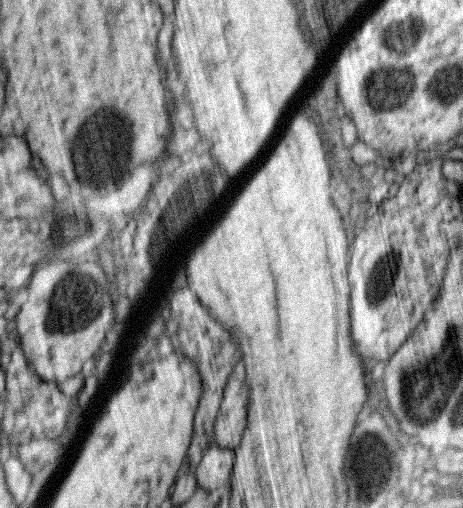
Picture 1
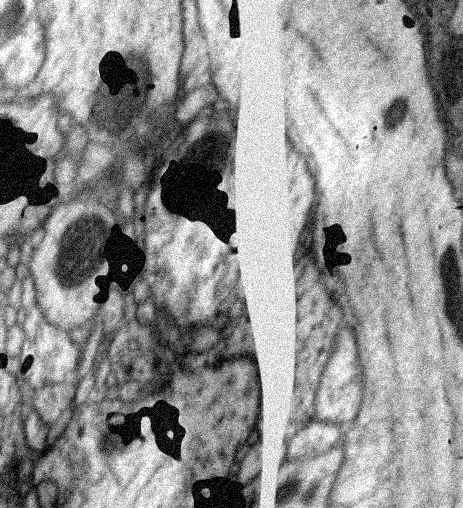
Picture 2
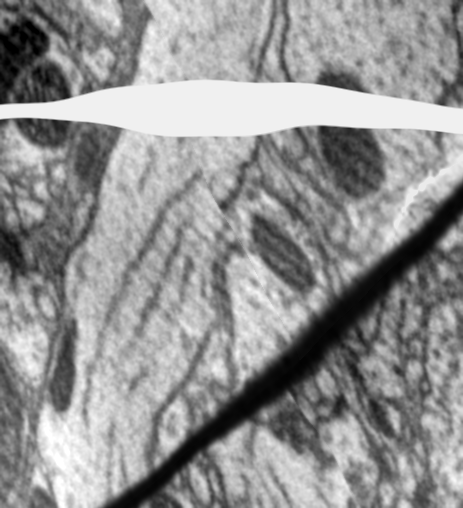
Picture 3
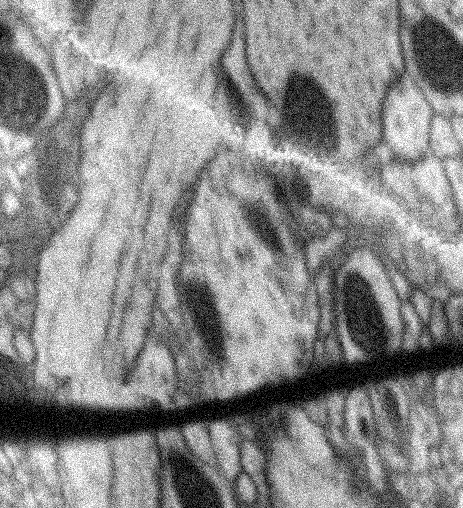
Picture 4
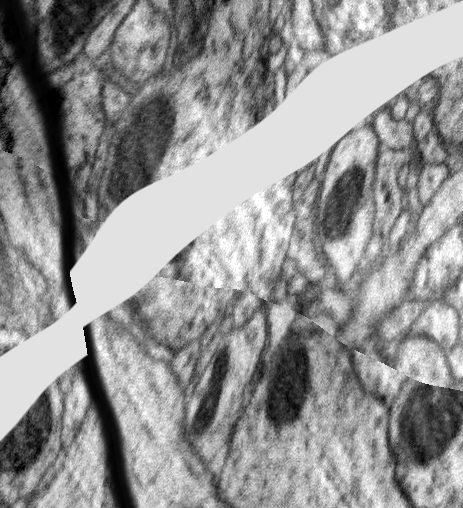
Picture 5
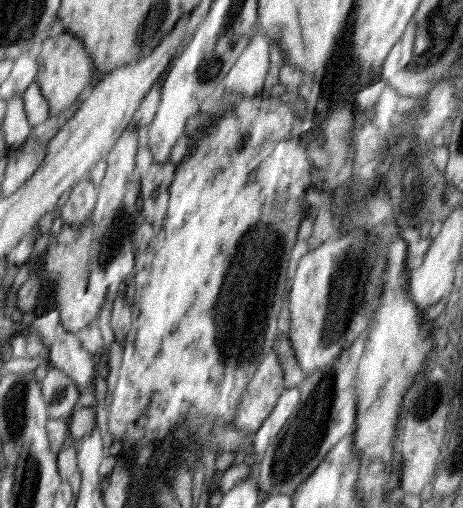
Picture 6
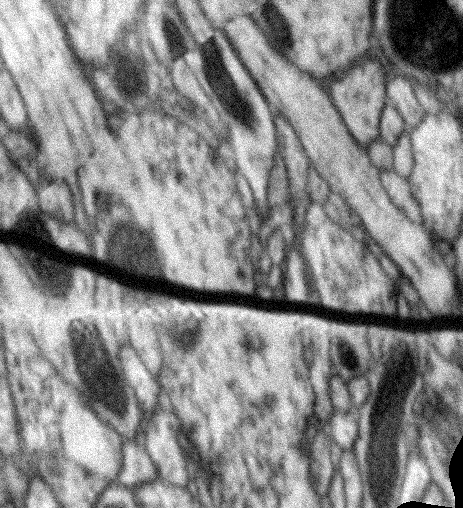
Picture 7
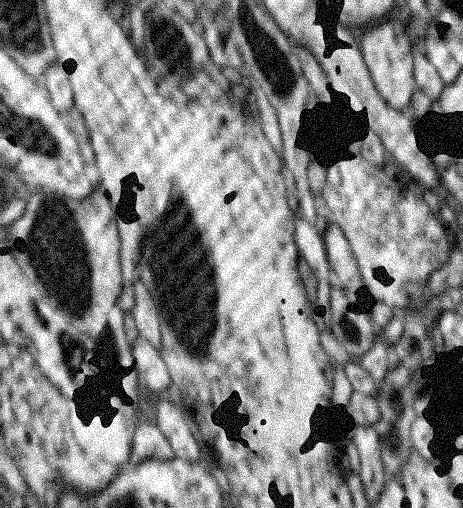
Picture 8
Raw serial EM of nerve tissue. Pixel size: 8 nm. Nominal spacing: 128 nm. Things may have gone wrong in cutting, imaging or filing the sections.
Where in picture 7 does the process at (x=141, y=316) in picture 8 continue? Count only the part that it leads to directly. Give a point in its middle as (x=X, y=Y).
(x=141, y=334)

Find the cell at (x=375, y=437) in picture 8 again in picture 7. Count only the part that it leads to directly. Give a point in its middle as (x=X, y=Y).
(x=349, y=468)

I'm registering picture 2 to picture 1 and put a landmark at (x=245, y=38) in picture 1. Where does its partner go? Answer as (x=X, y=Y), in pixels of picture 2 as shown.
(x=311, y=2)

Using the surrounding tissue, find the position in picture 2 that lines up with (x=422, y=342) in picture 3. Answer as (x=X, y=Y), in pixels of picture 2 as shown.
(x=9, y=308)

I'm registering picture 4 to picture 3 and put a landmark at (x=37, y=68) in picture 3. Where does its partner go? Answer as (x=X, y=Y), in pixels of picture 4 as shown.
(x=12, y=77)

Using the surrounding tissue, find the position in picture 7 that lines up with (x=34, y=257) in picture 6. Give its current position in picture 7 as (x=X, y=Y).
(x=387, y=295)

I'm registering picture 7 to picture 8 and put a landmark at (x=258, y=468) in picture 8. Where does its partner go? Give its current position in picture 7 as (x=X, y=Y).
(x=238, y=479)

